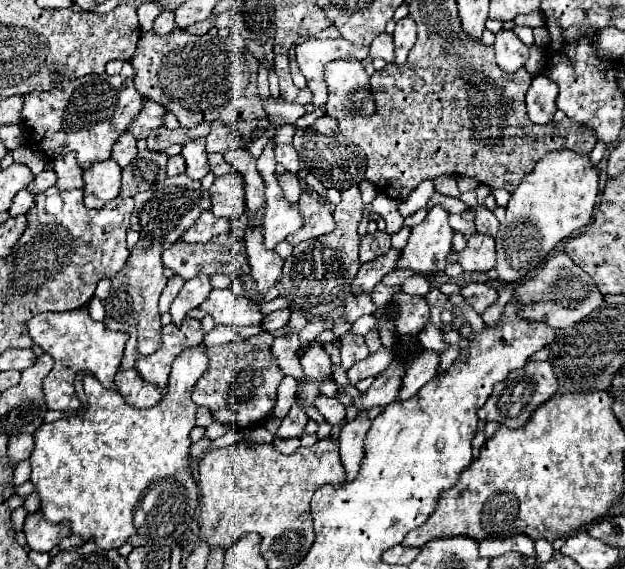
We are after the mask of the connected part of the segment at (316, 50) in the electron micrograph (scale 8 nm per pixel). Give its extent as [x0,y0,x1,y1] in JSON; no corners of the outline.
[297,38,369,82]

